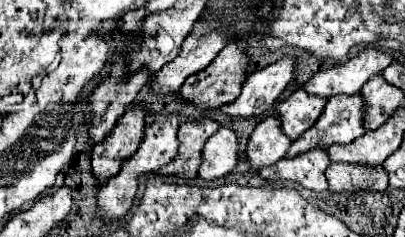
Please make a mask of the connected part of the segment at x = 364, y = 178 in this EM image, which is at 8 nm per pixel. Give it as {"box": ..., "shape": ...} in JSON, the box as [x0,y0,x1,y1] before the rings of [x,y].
{"box":[325,162,387,192],"shape":[[[331,162],[325,170],[329,192],[385,192],[387,178],[385,170],[365,170],[365,166],[349,166],[341,162]]]}

